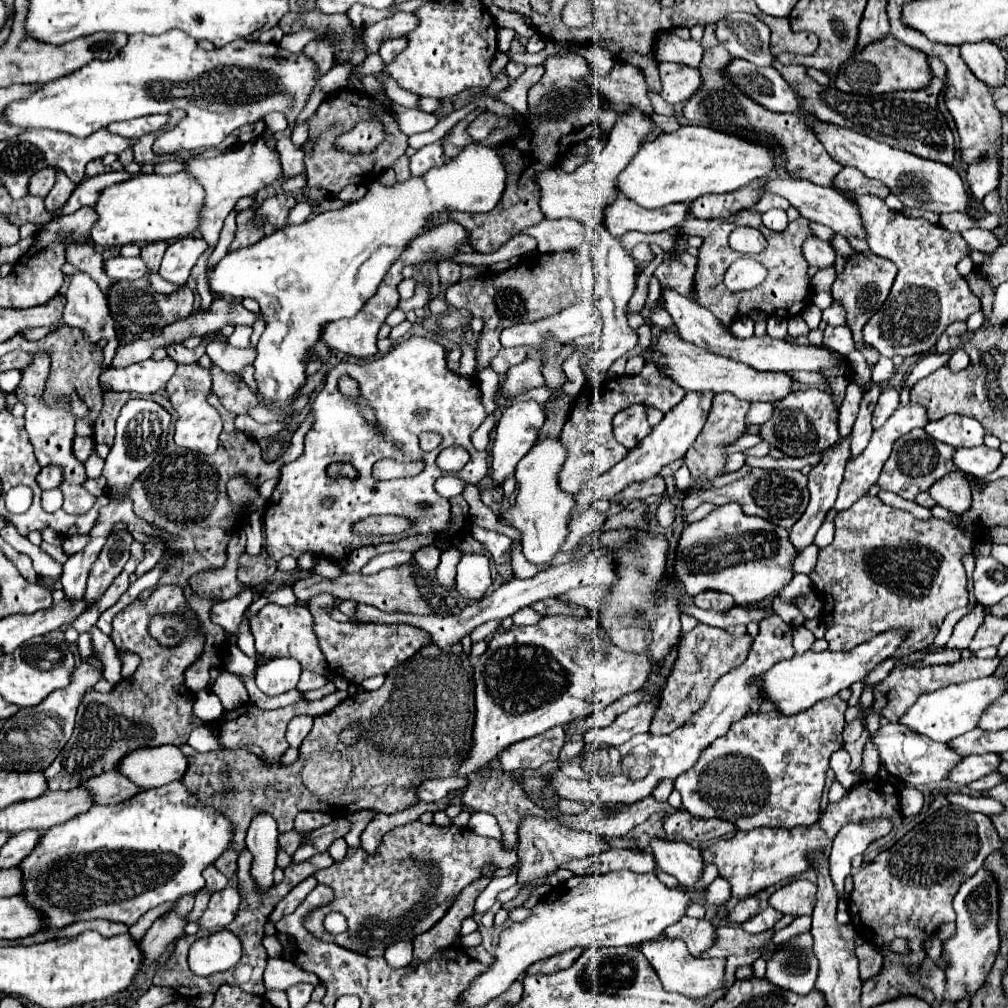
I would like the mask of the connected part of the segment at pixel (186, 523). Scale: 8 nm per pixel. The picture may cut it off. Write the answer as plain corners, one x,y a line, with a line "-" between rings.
217,365
211,367
211,377
213,377
211,391
217,393
223,403
223,405
219,403
217,395
213,395
213,393
207,395
207,401
223,417
223,431
219,435
217,451
213,455
181,453
181,449
171,439
167,439
167,447
163,451
165,457
159,457
159,463
155,463
149,471
141,473
127,489
127,497
133,501
133,513
139,519
177,537
177,541
165,541
165,553
171,553
173,549
191,549
185,557
181,557
179,561
175,561
171,565
171,569
161,577
159,583
173,583
177,577
179,579
191,577
197,571
203,571
205,567
221,567
221,563
225,563
227,541
229,541
231,533
239,527
239,515
229,519
231,513
235,513
235,509
231,507
231,503
227,499
227,489
225,489
229,477
233,477
237,473
249,475
255,487
259,487
267,479
279,477
281,467
287,461
293,461
303,453
303,437
313,425
313,415
309,413
305,417
305,421
301,423
301,427
295,431
289,447
287,447
287,451
291,451
291,453
287,455
287,451
285,451
285,455
281,455
275,463
265,463
261,457
259,443
251,441
245,433
241,433
235,427
237,413
247,413
251,407
259,405
257,395
249,389
247,383
243,383
243,379
239,379
235,373
225,373

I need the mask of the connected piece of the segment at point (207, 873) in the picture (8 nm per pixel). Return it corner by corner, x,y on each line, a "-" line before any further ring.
215,865
205,867
203,877
205,877
205,881
207,881
205,889
209,889
211,893
213,893
213,891
221,891
221,889
225,889
225,885
227,885
227,877
225,877
221,871
217,871

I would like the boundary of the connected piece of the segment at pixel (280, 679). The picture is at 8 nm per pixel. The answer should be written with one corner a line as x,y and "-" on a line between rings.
291,657
271,659
265,665
257,667
255,673
257,687
269,697
295,689
299,677
301,677
301,665
297,659

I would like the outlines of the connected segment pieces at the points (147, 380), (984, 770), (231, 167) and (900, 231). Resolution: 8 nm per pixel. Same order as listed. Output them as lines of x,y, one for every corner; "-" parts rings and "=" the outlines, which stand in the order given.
167,357
163,361
147,359
145,363
129,365
125,369
103,369
99,375
99,385
107,387
109,391
133,391
139,395
159,393
169,375
177,369
177,363
=
985,753
985,755
971,755
961,759
949,773
949,781
957,783
957,785
967,785
971,781
981,779
983,775
989,775
997,769
997,765
1001,763
999,755
995,753
=
261,139
249,141
245,143
241,149
235,151
227,151
223,155
215,155
215,157
197,157
187,161
185,165
185,173
189,173
205,191
205,201
203,201
203,209
199,213
199,225
197,231
201,231
203,239
211,243
209,251
199,259
197,267
191,271
190,275
195,275
197,290
201,296
201,308
209,309
213,301
213,297
209,291
209,286
205,278
207,271
207,257
211,255
215,243
219,241
219,231
223,227
223,221
227,217
227,213
233,209
233,205
237,203
239,197
245,195
255,195
257,191
261,191
265,185
271,185
277,177
281,177
281,163
279,163
279,155
275,151
271,151
=
845,195
853,199
859,209
869,249
879,257
891,259
899,269
889,297
865,325
863,335
871,347
889,359
895,355
923,355
935,347
937,337
953,321
967,321
973,313
981,311
979,299
955,269
969,251
969,245
959,233
951,233
941,225
931,225
923,217
913,219
899,211
891,211
879,197

